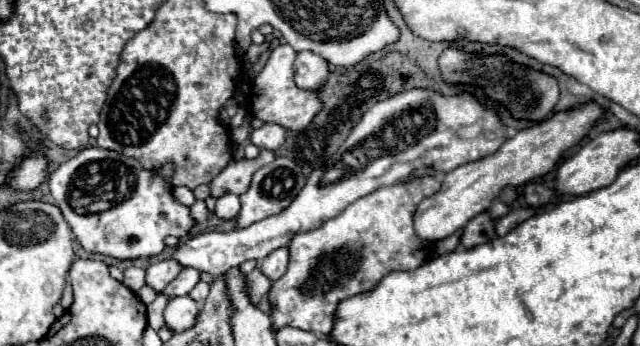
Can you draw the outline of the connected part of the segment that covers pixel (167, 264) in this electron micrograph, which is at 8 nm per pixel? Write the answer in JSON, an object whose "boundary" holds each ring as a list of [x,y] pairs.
{"boundary":[[[172,259],[158,261],[146,269],[146,285],[154,287],[160,293],[172,279],[176,279],[180,275],[180,271],[184,271],[184,267],[176,265],[176,261],[172,261]]]}

